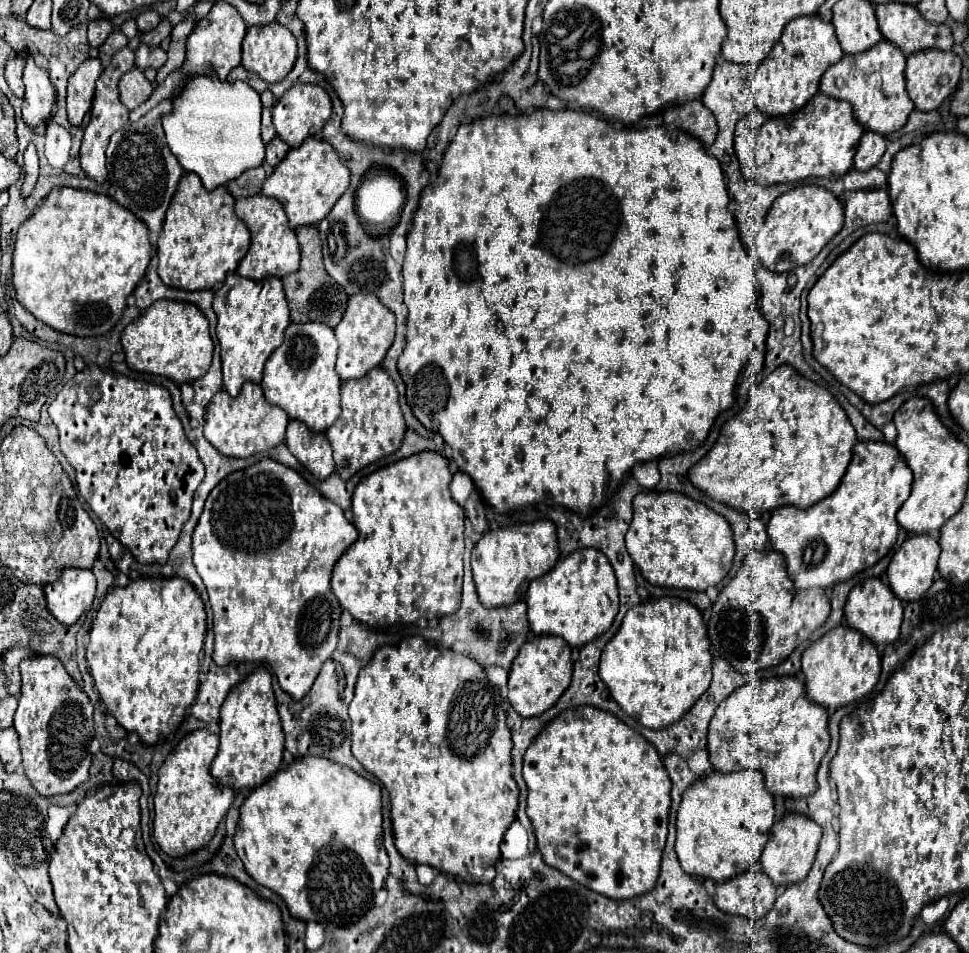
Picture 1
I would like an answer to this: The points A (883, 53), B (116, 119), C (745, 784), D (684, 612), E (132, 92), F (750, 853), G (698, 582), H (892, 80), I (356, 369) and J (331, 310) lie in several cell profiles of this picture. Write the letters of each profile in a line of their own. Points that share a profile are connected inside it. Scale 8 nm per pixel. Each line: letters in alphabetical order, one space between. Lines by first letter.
A H
B
C F
D
E
G
I
J

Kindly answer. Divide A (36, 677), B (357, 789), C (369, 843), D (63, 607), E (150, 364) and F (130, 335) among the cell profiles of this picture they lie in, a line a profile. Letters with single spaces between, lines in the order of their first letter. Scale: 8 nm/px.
A
B C
D
E F

